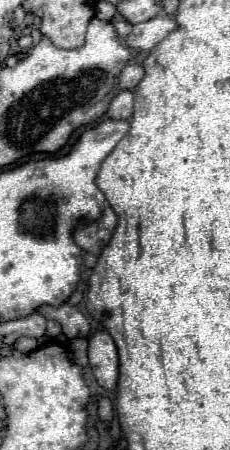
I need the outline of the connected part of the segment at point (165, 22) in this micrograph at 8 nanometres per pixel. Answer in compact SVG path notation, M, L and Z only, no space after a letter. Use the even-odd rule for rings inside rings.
M156 16L148 22L142 22L142 24L136 24L132 28L132 32L128 34L126 38L126 44L128 48L134 48L134 50L142 50L142 52L150 52L158 42L162 42L172 30L176 28L176 22L174 22L174 16Z

